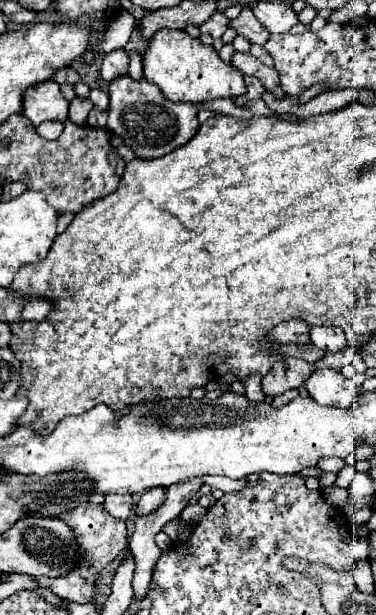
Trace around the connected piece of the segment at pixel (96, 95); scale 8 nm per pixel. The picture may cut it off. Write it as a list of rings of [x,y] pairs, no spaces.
[[[92,90],[88,98],[92,100],[94,108],[98,108],[98,110],[106,110],[106,108],[108,108],[108,94],[106,94],[106,92],[102,92],[102,90]]]

